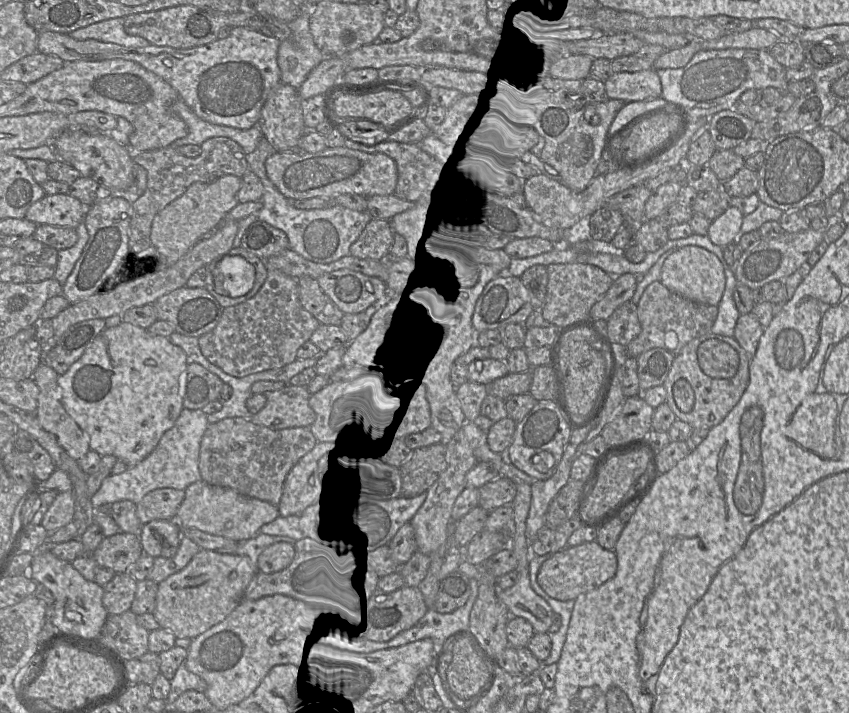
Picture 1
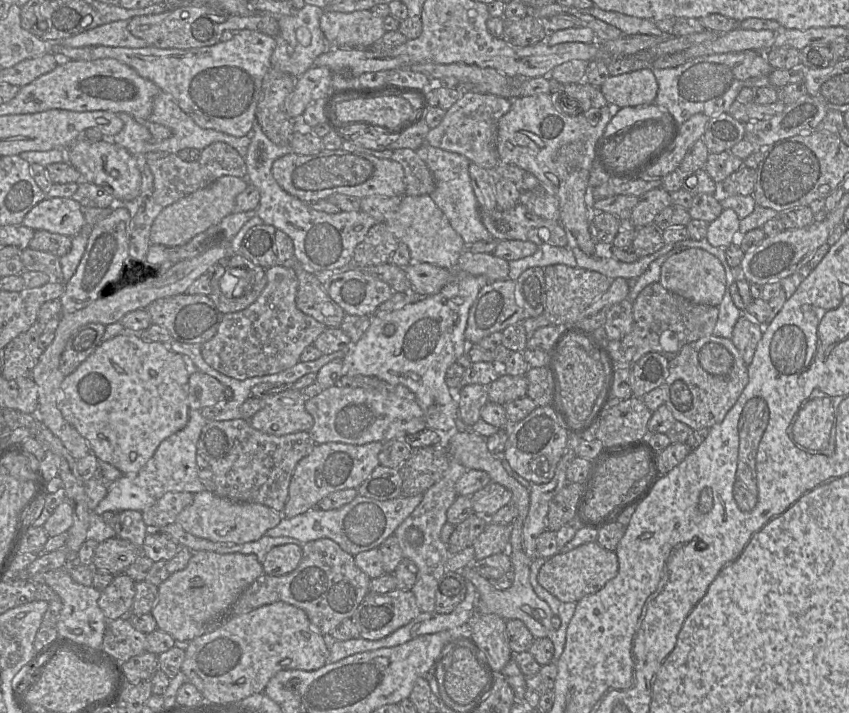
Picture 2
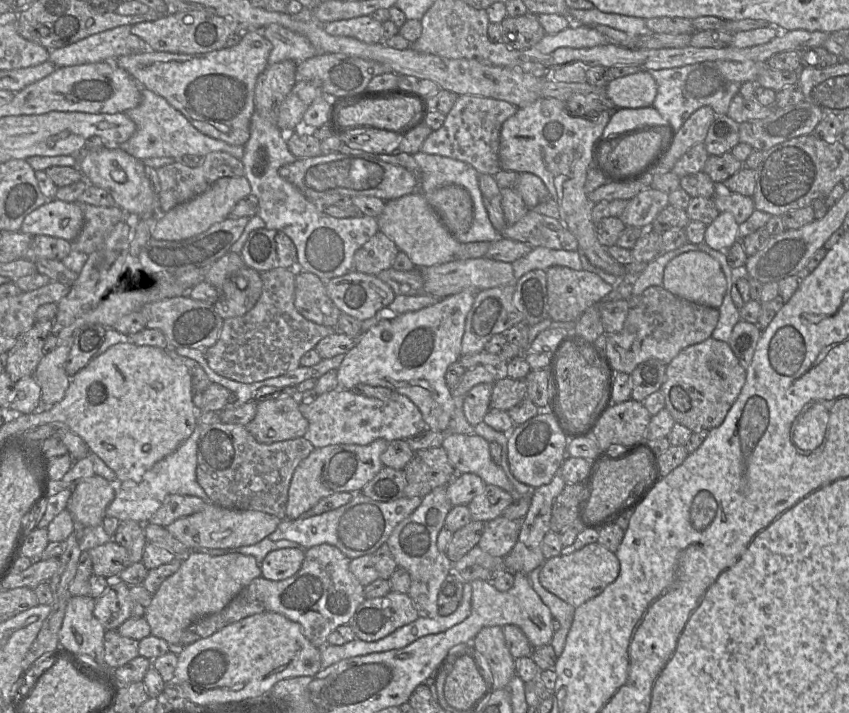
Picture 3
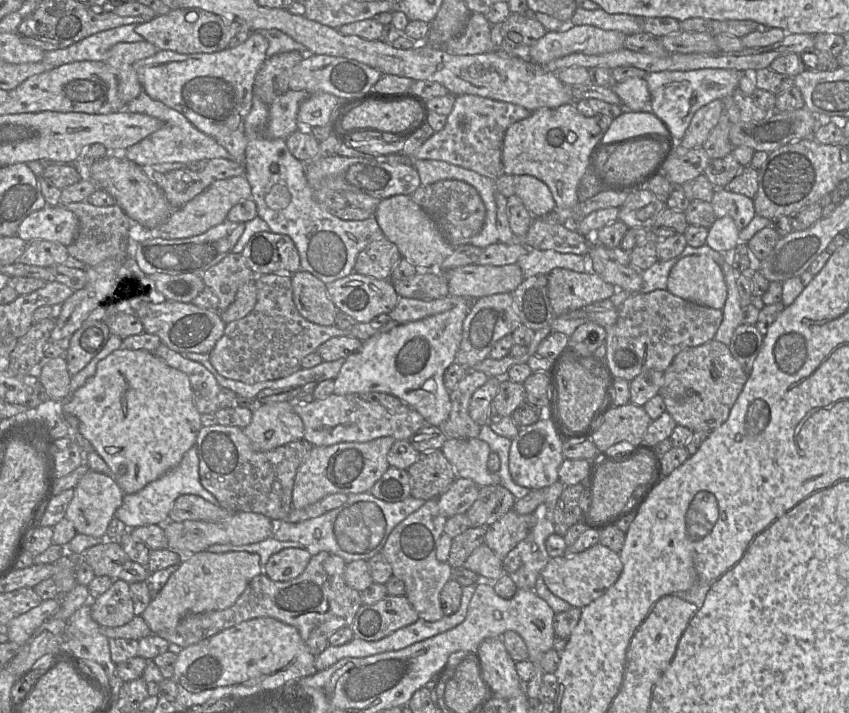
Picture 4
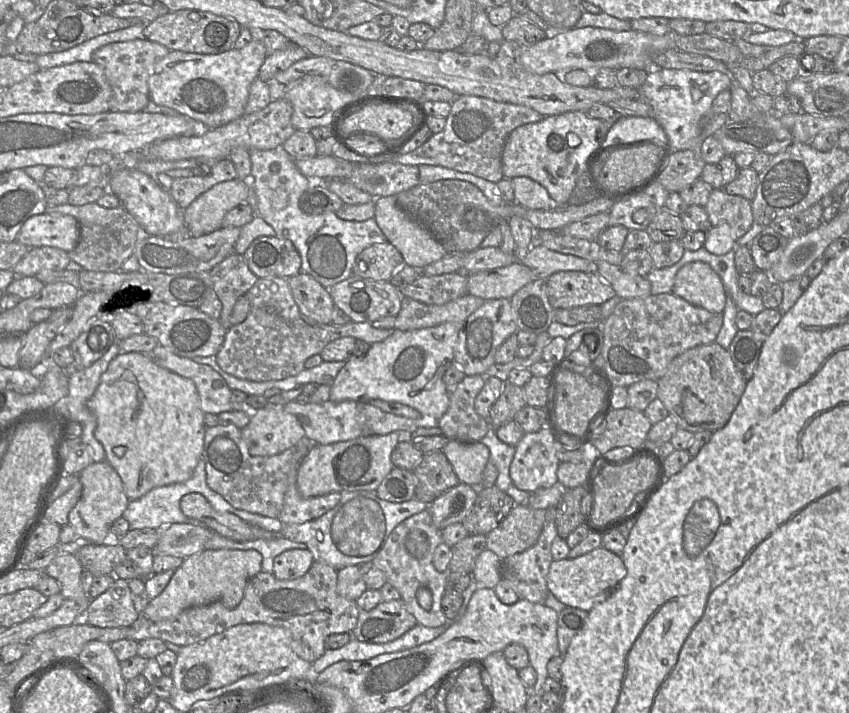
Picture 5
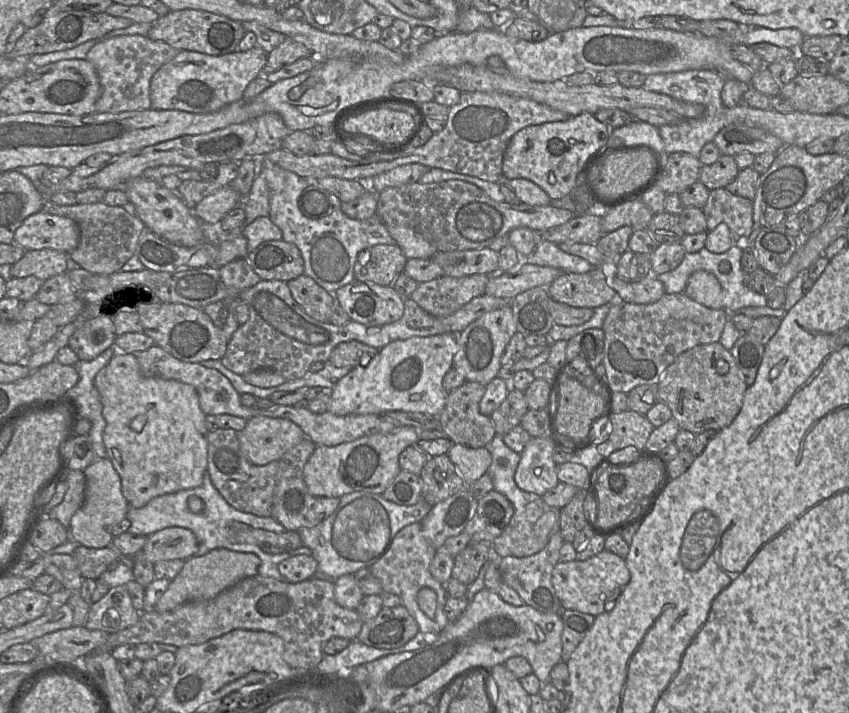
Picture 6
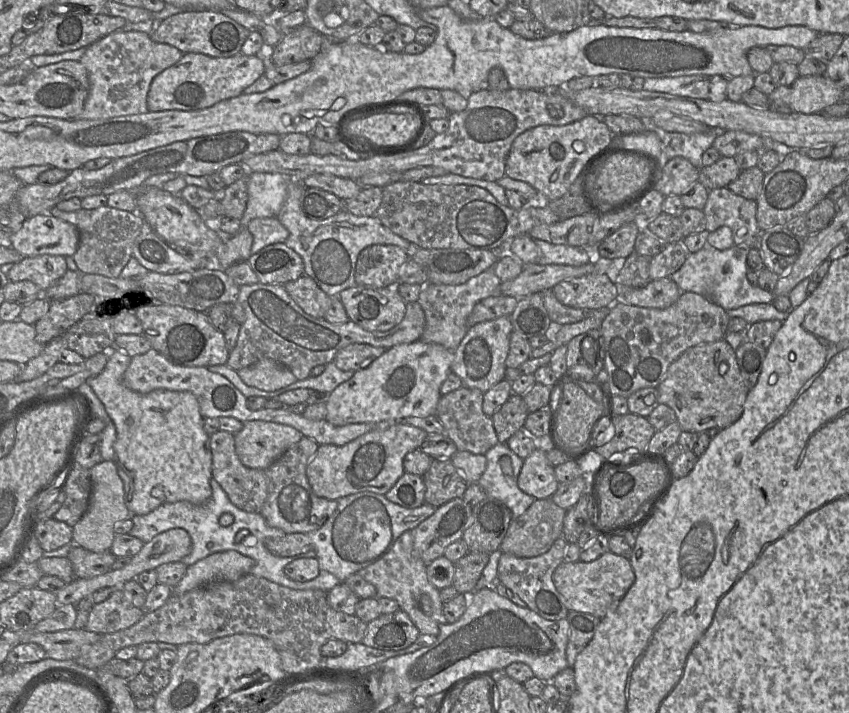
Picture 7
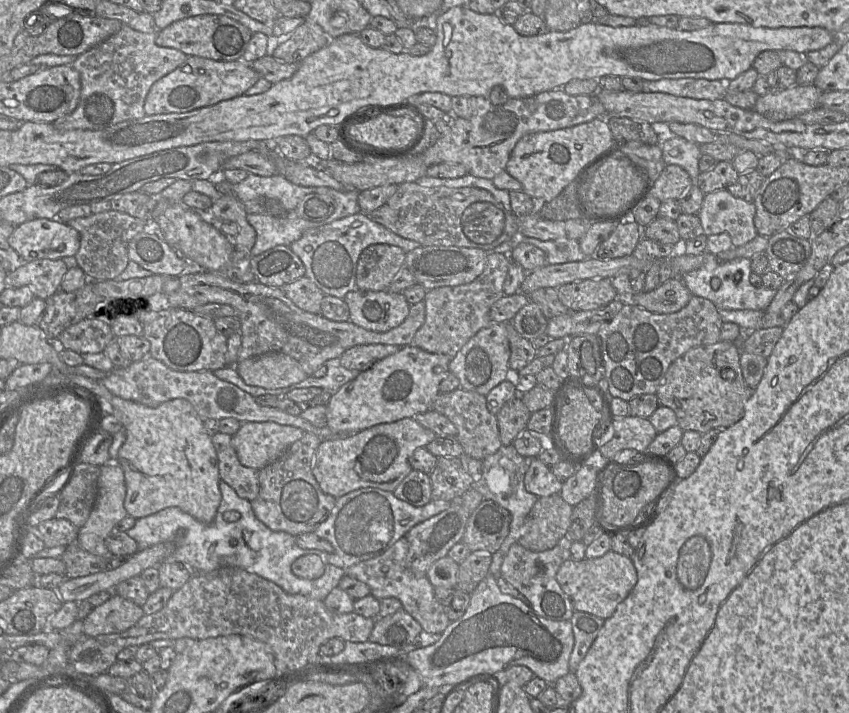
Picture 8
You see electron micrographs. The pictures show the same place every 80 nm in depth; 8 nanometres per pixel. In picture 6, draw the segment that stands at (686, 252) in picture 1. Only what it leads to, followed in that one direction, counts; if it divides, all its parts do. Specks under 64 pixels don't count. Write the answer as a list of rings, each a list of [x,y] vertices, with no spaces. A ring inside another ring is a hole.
[[[698,270],[692,273],[683,293],[708,308],[723,308],[722,287],[717,278],[710,272]]]

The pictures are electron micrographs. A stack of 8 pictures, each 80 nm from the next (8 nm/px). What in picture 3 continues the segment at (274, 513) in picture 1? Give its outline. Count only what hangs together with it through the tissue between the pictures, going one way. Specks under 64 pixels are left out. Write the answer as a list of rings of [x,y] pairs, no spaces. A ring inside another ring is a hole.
[[[207,502],[201,511],[181,517],[166,528],[190,551],[197,551],[254,545],[274,532],[280,521],[278,517],[262,511],[227,509]]]

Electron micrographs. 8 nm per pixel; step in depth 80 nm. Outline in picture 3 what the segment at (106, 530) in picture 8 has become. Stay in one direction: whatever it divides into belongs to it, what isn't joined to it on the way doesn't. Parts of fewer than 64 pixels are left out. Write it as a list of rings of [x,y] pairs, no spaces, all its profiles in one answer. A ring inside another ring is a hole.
[[[99,475],[81,479],[67,503],[73,521],[84,527],[102,525],[108,505],[115,498],[115,484]]]

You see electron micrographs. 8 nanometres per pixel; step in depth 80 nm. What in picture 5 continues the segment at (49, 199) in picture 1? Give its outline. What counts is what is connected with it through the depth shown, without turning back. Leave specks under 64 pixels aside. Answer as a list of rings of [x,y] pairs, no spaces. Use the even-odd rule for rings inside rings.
[[[66,214],[34,215],[22,225],[17,241],[29,248],[51,246],[69,253],[79,241],[79,224]]]

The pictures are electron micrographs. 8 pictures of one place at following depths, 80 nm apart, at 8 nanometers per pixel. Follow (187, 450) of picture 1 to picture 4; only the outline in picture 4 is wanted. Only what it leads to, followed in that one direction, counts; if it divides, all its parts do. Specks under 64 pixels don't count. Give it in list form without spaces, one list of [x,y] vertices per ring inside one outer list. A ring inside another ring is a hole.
[[[196,445],[184,454],[176,467],[148,483],[140,491],[133,494],[124,494],[121,506],[115,512],[115,517],[121,520],[127,529],[151,524],[165,524],[169,521],[169,512],[174,501],[179,496],[186,494],[198,495],[213,505],[219,505],[218,500],[200,483],[199,456]]]

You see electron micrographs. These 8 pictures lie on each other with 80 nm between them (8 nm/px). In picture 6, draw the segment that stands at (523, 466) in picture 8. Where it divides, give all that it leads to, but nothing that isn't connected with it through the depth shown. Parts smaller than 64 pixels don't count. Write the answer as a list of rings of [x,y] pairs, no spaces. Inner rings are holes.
[[[496,433],[496,435],[494,436],[494,438],[492,439],[492,441],[490,443],[488,443],[485,447],[491,454],[492,456],[492,462],[491,465],[489,466],[488,470],[487,470],[487,474],[490,476],[490,478],[492,479],[493,482],[493,489],[501,494],[503,494],[504,496],[506,496],[510,502],[512,503],[515,511],[523,509],[532,499],[533,497],[541,497],[541,496],[535,496],[534,494],[531,494],[529,492],[525,492],[522,491],[515,483],[514,480],[514,474],[515,471],[517,469],[517,466],[519,464],[520,461],[520,454],[513,451],[512,449],[510,449],[503,441],[502,436],[498,435]]]

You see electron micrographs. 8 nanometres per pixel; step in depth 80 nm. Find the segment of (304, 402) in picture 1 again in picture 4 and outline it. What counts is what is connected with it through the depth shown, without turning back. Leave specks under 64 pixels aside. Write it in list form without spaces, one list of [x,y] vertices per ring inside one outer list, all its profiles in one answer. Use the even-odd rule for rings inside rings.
[[[274,402],[264,404],[253,411],[251,423],[243,429],[251,441],[253,450],[265,452],[304,438],[304,424],[293,409],[294,402]]]

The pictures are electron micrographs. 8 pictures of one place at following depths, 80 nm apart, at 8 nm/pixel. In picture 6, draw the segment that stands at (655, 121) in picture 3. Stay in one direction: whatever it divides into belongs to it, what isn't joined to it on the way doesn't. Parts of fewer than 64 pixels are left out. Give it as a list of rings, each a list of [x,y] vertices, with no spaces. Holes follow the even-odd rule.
[[[640,120],[612,130],[607,146],[645,146],[656,152],[664,161],[667,153],[658,127]]]

